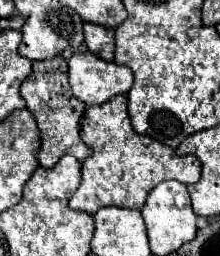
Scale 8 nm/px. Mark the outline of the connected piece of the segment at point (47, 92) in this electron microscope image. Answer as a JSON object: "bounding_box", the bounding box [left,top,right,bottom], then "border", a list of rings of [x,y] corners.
{"bounding_box":[21,55,89,169],"border":[[[61,55],[45,61],[35,61],[31,75],[21,85],[21,97],[25,99],[27,109],[35,115],[41,131],[41,151],[39,151],[41,167],[47,169],[55,167],[57,161],[67,153],[83,163],[89,155],[89,147],[81,141],[79,135],[79,119],[85,111],[85,103],[79,101],[69,87],[67,61]]]}

